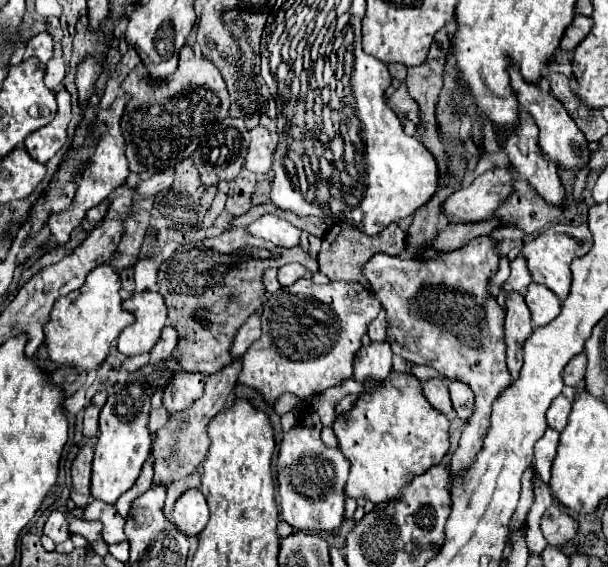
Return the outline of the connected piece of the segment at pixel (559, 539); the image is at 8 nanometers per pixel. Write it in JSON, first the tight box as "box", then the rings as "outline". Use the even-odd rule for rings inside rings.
{"box":[541,504,577,546],"outline":[[[551,504],[543,514],[541,532],[551,546],[563,546],[577,534],[577,520],[567,516],[557,504]]]}

